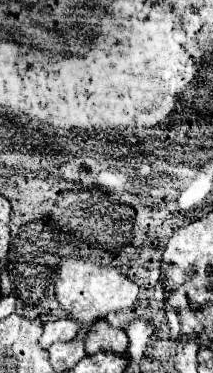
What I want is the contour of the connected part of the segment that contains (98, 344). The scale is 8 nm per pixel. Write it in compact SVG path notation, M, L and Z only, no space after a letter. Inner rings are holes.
M96 321L86 333L86 353L94 355L98 351L124 355L128 351L128 337L124 329L114 329L108 321Z

